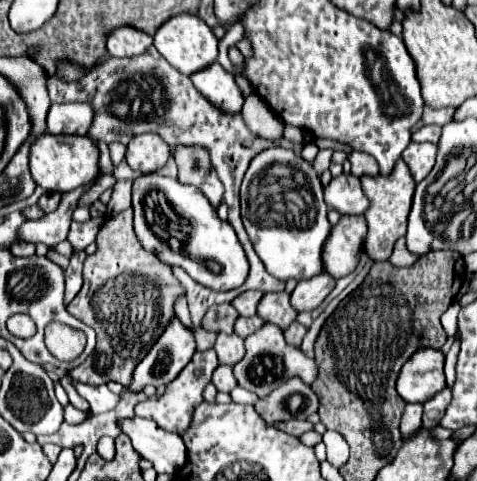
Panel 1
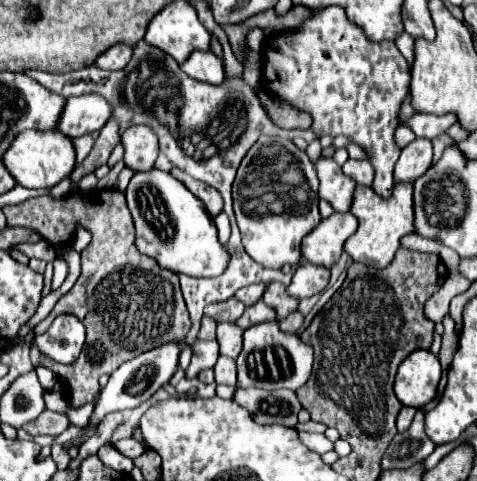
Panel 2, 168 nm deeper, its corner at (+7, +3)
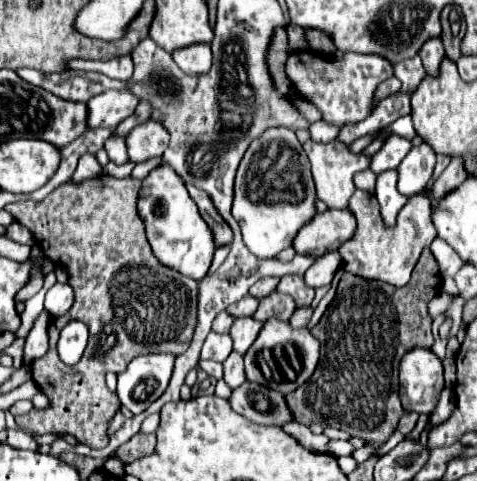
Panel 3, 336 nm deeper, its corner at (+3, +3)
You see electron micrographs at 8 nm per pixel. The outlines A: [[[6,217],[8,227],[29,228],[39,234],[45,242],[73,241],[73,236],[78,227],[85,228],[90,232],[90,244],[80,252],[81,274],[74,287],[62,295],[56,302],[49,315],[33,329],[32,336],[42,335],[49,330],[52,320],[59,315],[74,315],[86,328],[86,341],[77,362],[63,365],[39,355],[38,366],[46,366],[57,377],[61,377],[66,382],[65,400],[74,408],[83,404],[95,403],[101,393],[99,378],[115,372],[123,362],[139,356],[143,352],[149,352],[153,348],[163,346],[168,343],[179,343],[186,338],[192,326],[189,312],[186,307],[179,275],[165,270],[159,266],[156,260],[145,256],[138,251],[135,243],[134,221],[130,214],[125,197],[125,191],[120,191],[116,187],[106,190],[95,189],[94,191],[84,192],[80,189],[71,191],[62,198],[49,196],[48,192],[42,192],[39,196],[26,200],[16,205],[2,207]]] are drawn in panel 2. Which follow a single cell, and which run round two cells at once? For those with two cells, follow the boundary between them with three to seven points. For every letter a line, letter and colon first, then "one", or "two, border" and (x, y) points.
A: one

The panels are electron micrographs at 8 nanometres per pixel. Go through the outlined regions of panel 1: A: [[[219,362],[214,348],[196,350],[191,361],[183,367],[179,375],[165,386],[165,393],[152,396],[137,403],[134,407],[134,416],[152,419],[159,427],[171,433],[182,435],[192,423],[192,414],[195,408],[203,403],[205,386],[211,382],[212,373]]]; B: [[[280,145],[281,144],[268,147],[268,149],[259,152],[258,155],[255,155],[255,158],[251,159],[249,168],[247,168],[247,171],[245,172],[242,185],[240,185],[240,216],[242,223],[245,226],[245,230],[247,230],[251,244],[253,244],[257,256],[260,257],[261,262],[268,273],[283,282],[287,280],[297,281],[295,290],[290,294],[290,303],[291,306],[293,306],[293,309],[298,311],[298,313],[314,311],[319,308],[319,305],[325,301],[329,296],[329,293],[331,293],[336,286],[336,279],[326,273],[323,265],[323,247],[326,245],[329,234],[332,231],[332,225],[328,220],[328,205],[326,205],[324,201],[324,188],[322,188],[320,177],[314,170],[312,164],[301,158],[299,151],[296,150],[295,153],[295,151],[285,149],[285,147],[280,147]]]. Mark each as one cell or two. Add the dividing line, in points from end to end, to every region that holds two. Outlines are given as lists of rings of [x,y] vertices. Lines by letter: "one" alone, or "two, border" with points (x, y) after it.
A: one
B: two, border (325, 271), (311, 276), (297, 282)

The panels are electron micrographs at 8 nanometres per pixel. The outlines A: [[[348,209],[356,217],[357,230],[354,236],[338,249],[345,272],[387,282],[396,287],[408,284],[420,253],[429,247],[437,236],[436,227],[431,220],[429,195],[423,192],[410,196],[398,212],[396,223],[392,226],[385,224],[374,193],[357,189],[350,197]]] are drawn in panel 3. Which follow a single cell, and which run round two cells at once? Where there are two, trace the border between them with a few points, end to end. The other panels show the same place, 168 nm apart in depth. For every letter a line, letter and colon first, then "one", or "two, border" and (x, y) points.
A: one

